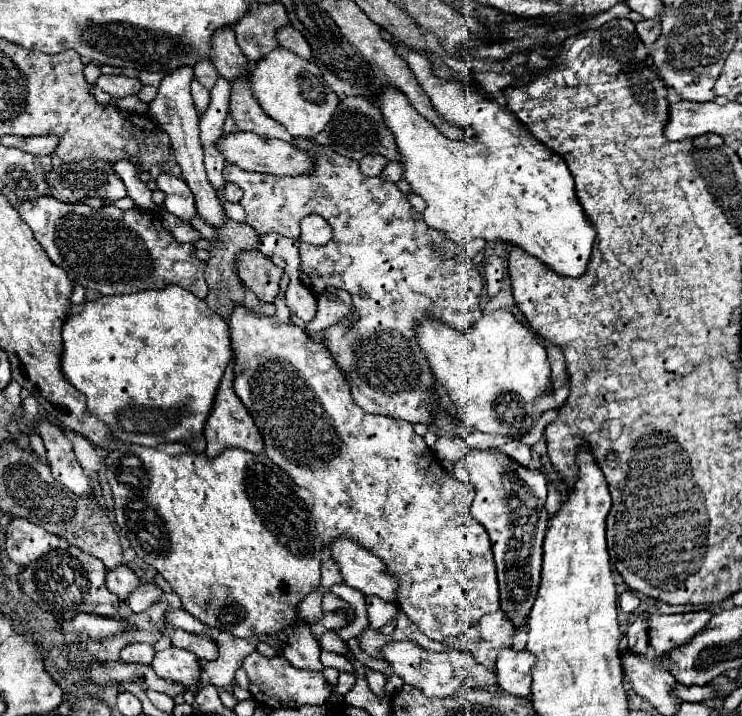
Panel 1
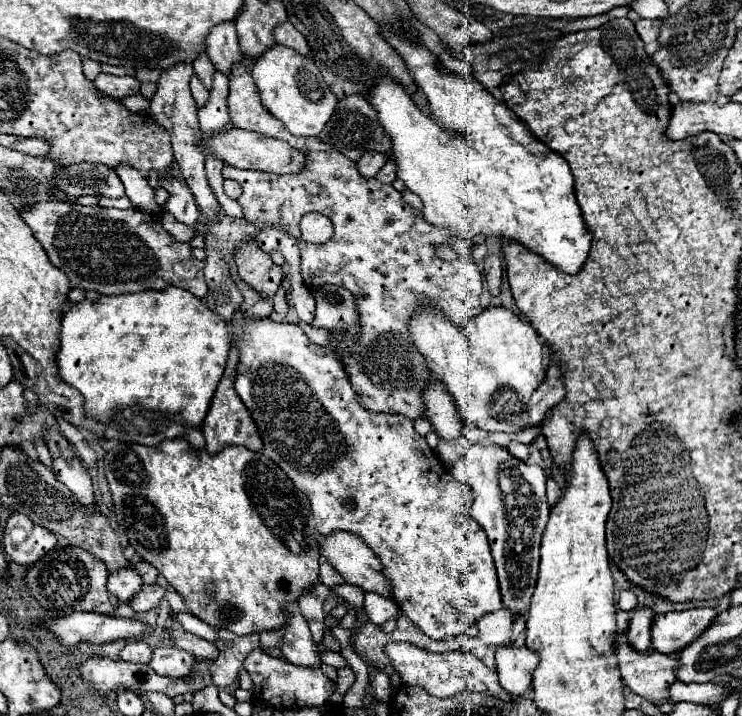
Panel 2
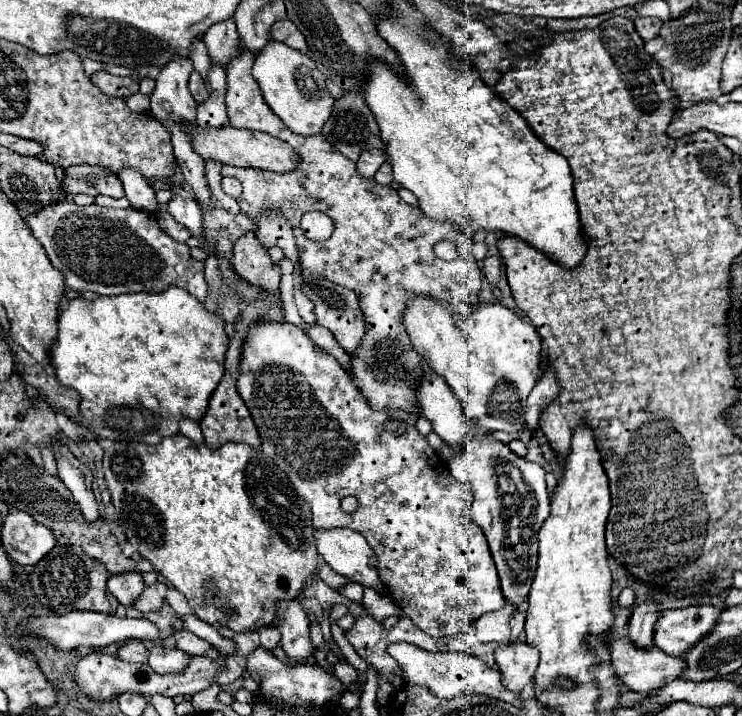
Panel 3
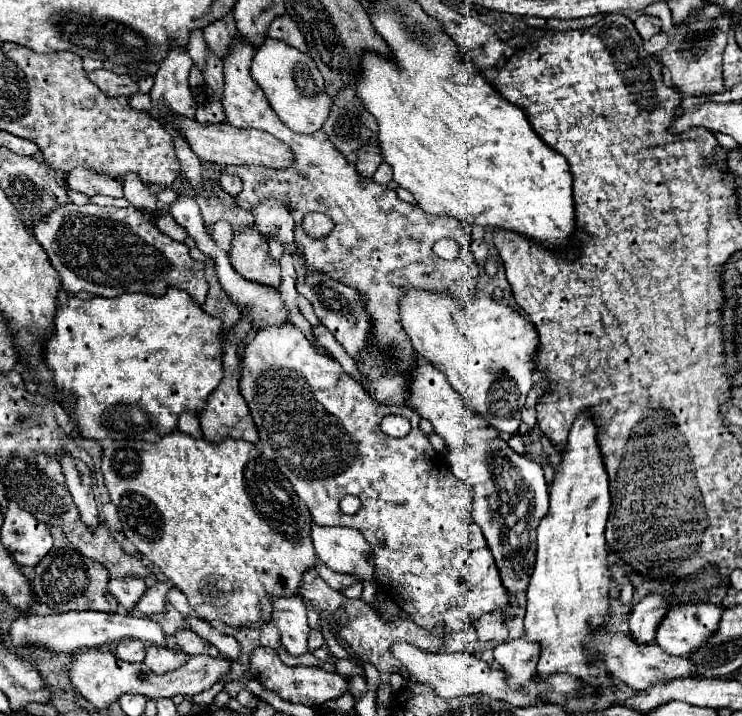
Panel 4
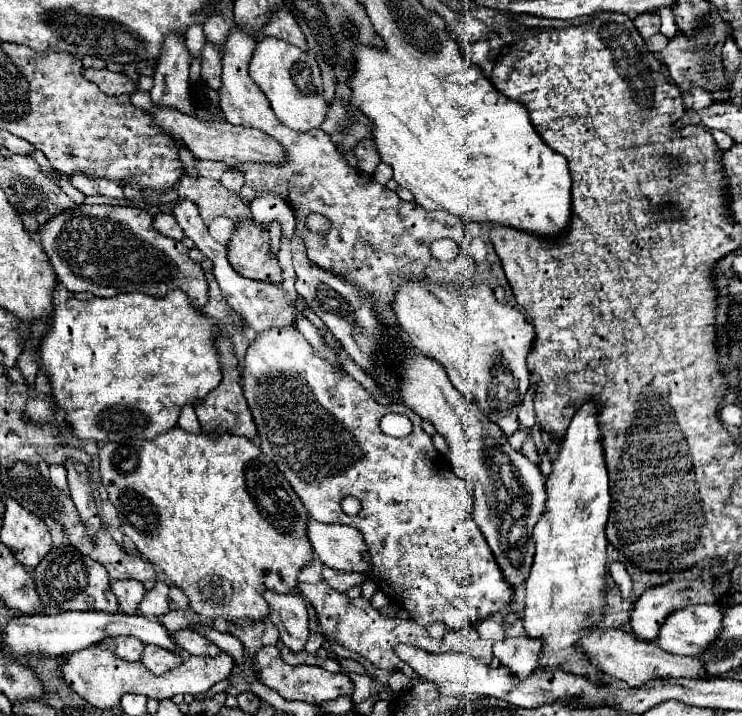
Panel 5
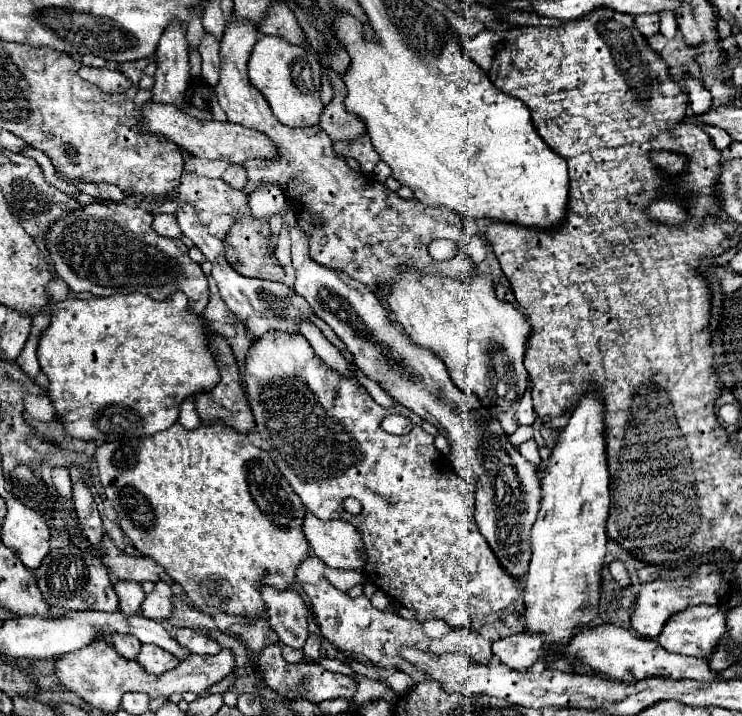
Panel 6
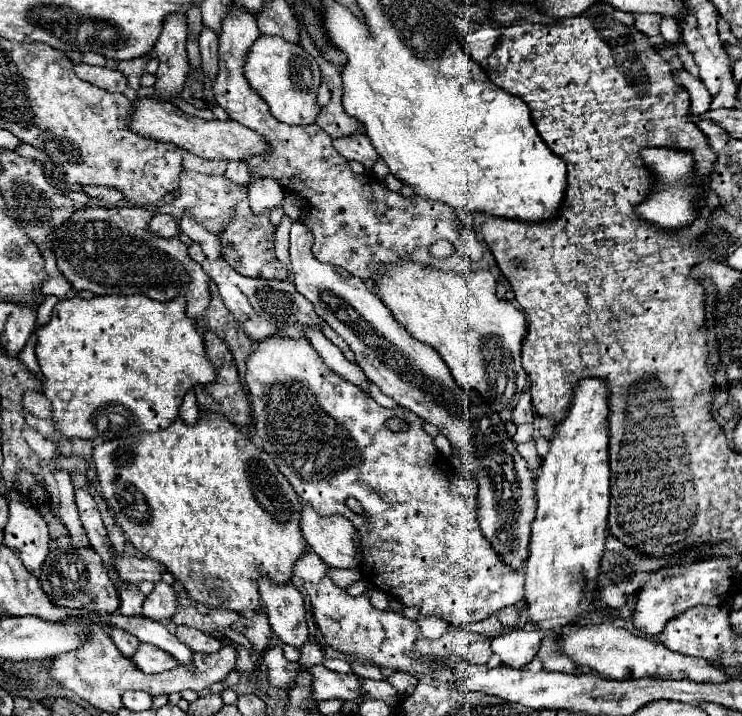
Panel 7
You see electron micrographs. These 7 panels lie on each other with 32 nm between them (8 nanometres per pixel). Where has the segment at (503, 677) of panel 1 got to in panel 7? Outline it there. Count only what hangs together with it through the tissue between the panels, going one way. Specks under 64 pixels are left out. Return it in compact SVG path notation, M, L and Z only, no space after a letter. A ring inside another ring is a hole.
M510 630L492 640L492 652L500 656L506 666L524 668L528 666L542 644L542 634L538 630Z

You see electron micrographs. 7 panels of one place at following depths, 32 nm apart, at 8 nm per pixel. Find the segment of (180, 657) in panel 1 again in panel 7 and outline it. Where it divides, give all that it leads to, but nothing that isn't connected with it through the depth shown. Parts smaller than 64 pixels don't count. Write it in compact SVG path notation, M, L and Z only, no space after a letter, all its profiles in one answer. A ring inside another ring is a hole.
M140 644L138 652L132 658L134 664L138 664L138 668L142 668L142 672L146 674L160 674L178 666L178 662L170 654L150 644Z

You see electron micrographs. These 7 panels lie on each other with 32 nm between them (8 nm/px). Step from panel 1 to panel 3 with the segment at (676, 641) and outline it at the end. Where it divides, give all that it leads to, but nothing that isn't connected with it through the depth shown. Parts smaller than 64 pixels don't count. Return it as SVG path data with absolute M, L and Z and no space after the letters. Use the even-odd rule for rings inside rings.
M690 606L682 610L666 610L654 624L654 646L670 656L682 656L710 628L714 628L720 610L716 606Z

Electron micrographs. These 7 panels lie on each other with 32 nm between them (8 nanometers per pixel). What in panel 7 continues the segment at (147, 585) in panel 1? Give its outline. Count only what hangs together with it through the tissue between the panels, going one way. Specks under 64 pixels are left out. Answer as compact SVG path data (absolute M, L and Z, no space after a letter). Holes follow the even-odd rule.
M158 582L144 600L142 616L150 620L158 620L158 622L168 622L172 614L176 612L176 608L178 608L178 602L176 602L176 592L172 590L172 586L166 582Z

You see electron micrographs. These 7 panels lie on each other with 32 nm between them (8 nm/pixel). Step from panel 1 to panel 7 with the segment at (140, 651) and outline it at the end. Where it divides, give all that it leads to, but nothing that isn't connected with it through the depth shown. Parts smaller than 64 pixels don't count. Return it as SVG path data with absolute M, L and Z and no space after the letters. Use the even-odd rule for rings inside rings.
M110 628L110 638L126 658L132 658L140 644L136 636L130 636L128 632L118 632L118 628Z

